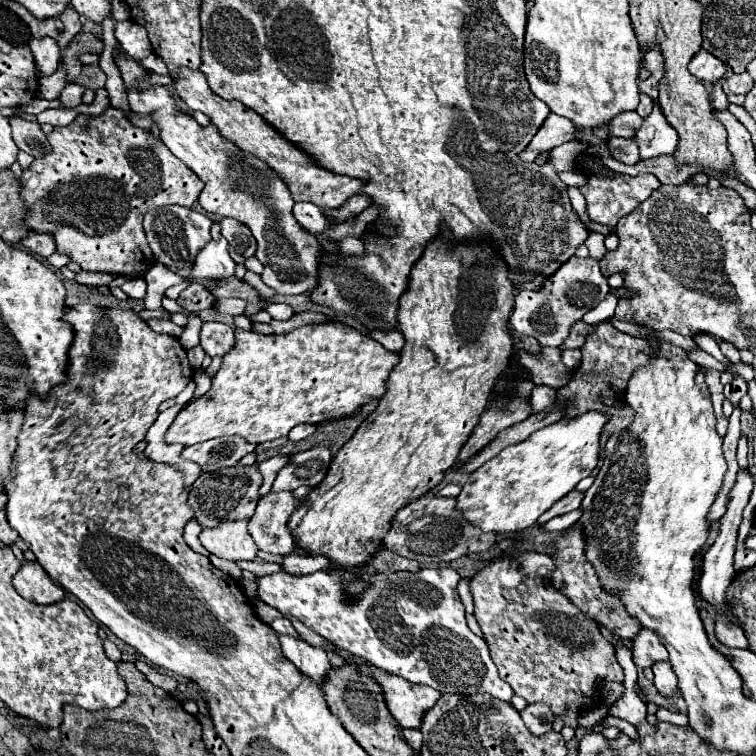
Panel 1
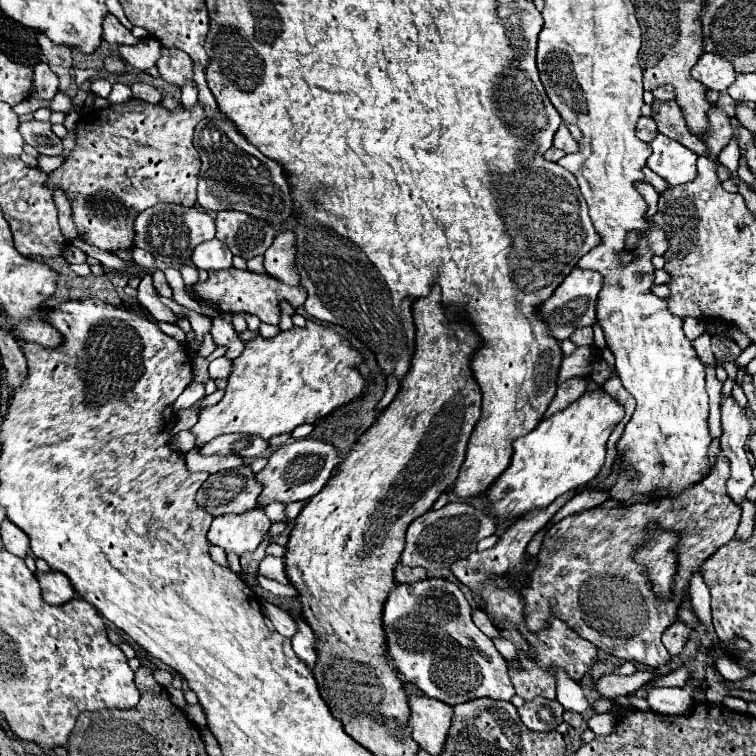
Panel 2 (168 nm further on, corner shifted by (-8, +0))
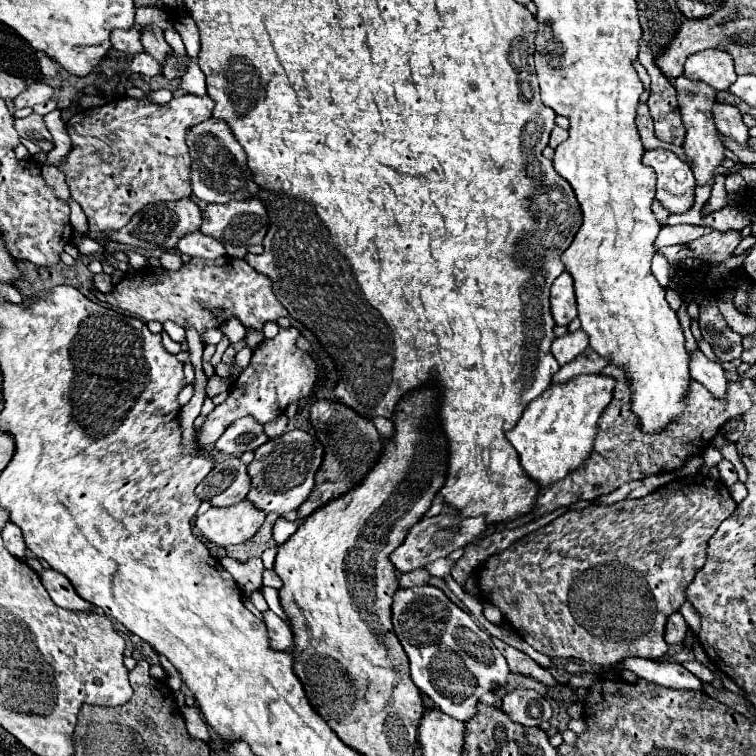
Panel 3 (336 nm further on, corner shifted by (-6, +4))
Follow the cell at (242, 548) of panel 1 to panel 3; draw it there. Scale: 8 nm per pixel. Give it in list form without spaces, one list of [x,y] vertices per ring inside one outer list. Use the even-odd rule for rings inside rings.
[[[242,500],[228,508],[210,508],[196,518],[196,528],[214,544],[242,544],[250,540],[262,526],[264,512],[254,508],[248,500]]]

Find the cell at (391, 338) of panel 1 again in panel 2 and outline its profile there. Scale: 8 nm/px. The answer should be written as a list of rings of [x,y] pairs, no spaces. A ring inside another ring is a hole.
[[[391,375],[387,379],[387,387],[383,398],[380,400],[377,406],[378,413],[386,408],[390,402],[395,398],[399,390],[399,382]]]

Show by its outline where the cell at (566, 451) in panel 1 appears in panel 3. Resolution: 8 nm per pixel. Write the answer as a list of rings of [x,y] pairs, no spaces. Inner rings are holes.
[[[582,374],[564,384],[550,384],[542,396],[528,404],[514,430],[506,432],[506,438],[516,448],[522,468],[534,482],[546,488],[584,464],[594,446],[596,422],[610,404],[612,392],[614,378],[604,374]]]

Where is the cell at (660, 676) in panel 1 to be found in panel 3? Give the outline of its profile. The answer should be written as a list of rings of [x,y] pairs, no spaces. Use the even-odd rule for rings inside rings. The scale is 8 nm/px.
[[[694,474],[638,500],[568,510],[510,548],[488,556],[476,568],[478,598],[484,596],[486,602],[498,606],[510,628],[550,658],[576,658],[606,668],[630,656],[662,658],[668,650],[664,642],[666,620],[686,602],[684,590],[706,562],[708,540],[734,508],[736,502],[726,484]]]

